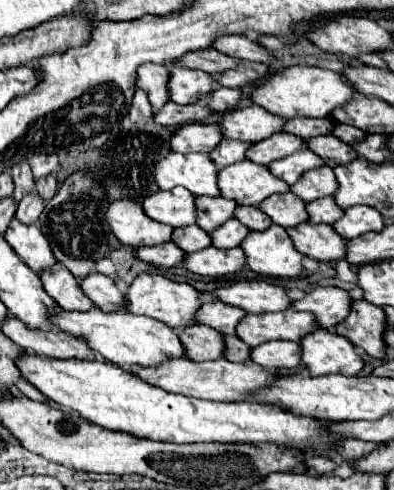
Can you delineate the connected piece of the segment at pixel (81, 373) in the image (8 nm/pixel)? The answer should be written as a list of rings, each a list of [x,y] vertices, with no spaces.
[[[21,353],[17,357],[17,369],[21,371],[21,377],[31,383],[35,389],[39,389],[49,401],[61,407],[69,407],[87,421],[111,429],[111,431],[123,431],[137,437],[147,437],[153,441],[171,441],[171,443],[283,443],[297,449],[313,449],[319,455],[329,455],[331,451],[341,453],[345,463],[351,463],[359,459],[363,453],[369,453],[377,447],[377,443],[363,443],[357,439],[341,441],[337,447],[327,445],[327,433],[325,427],[329,421],[317,421],[311,417],[293,415],[289,411],[283,411],[275,405],[261,405],[261,403],[217,403],[217,401],[205,401],[205,399],[193,399],[177,393],[169,393],[165,389],[153,387],[149,383],[143,383],[139,377],[111,365],[111,363],[99,363],[99,361],[87,361],[87,359],[49,359],[39,355],[27,355]]]

